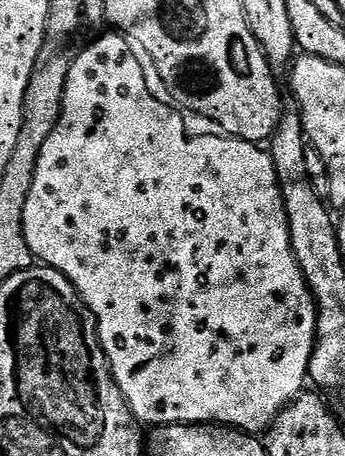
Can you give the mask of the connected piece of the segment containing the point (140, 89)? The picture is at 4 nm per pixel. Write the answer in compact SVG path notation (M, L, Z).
M120 33L109 34L113 35L101 35L90 47L76 52L69 66L61 116L43 145L43 153L39 153L35 181L31 193L27 193L27 205L23 209L25 240L34 260L63 273L63 277L67 277L81 294L89 312L97 318L97 332L113 370L113 379L140 423L153 423L154 428L191 423L224 425L242 433L268 432L283 408L306 390L309 362L317 343L317 302L291 249L285 198L281 196L279 181L275 177L275 165L264 146L242 139L231 139L220 133L189 139L181 120L182 112L164 98L156 99L149 92L149 83L141 68L142 60L129 40Z

